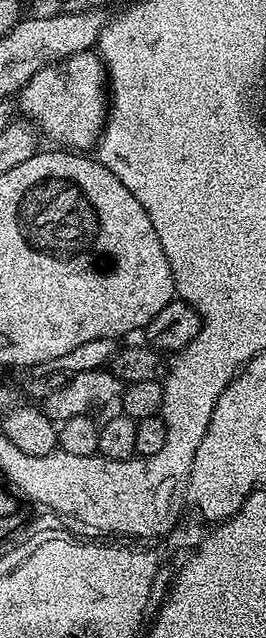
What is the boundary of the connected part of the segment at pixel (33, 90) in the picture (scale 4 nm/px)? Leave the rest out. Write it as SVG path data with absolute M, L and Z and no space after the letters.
M95 51L67 56L59 64L51 64L18 93L20 108L41 133L53 140L53 145L68 150L88 150L99 141L106 119L106 69Z

